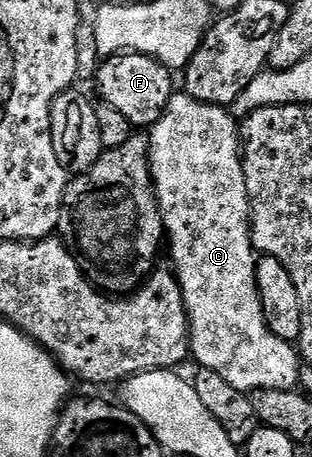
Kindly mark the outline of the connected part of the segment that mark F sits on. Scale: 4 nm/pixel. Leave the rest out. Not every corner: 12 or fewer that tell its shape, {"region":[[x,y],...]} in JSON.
{"region":[[153,56],[104,58],[98,98],[132,128],[154,127],[173,71]]}

